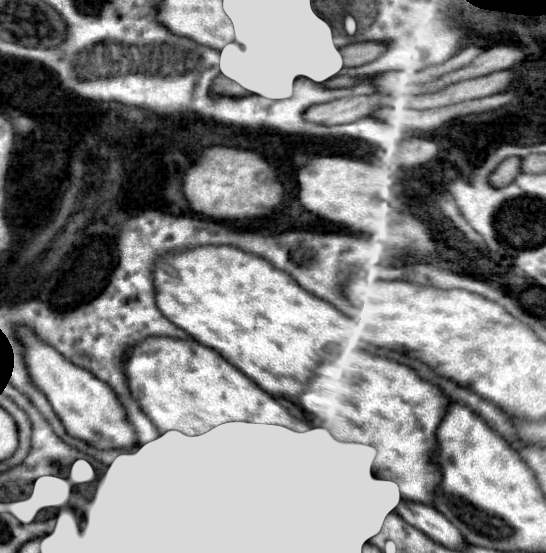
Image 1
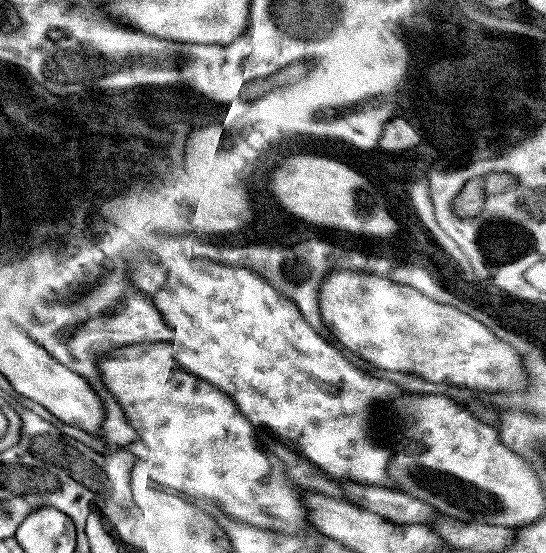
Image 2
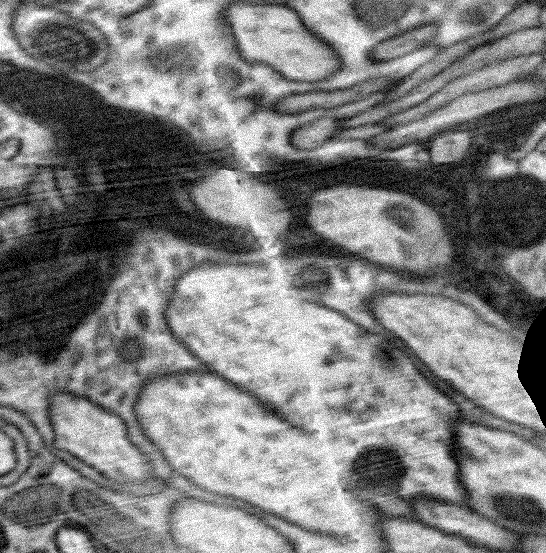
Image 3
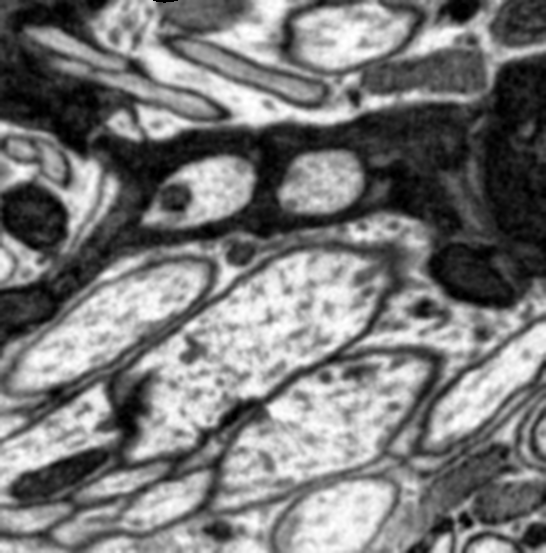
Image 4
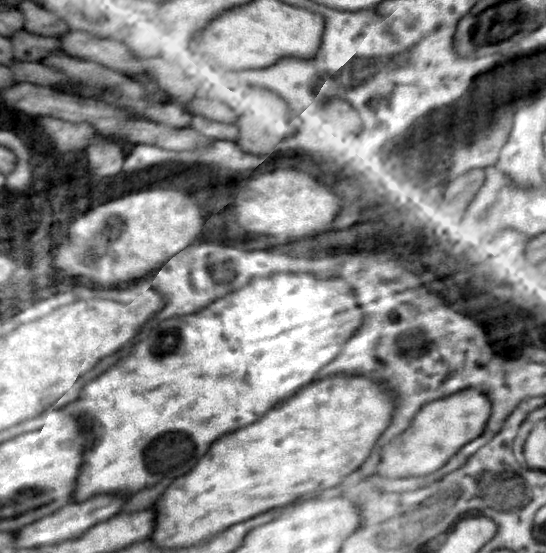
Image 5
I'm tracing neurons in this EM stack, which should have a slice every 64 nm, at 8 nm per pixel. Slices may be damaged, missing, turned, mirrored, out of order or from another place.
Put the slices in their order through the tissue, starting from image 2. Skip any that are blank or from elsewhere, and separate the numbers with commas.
2, 4, 1, 3, 5

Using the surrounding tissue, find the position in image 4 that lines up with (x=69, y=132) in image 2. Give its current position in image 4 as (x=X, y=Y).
(x=482, y=153)

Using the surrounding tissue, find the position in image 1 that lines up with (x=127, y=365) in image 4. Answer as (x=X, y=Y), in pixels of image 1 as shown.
(x=419, y=382)

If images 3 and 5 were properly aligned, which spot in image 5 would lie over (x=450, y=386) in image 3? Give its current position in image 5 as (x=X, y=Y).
(x=101, y=364)

